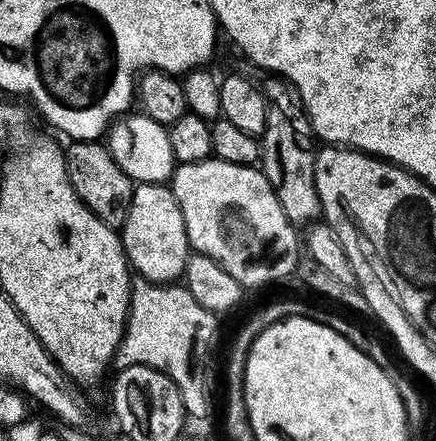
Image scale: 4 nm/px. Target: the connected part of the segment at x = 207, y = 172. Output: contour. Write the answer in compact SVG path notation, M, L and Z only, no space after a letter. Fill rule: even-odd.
M212 156L201 162L182 162L173 171L171 189L183 212L183 224L187 224L190 247L198 254L214 258L223 269L231 272L231 276L235 276L235 280L242 284L253 281L257 286L265 286L268 282L281 282L296 271L299 261L298 227L287 220L287 212L283 212L277 192L256 165L231 164Z

